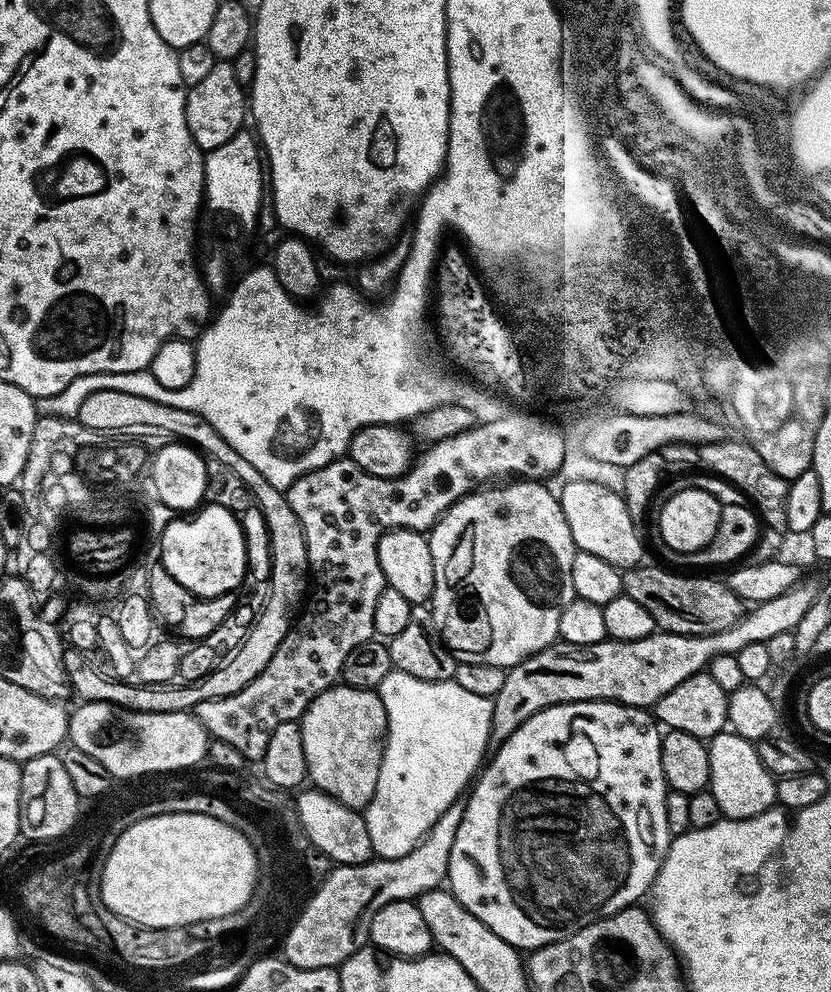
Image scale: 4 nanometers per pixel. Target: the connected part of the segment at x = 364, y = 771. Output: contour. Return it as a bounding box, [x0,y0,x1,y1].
[298,686,388,810]

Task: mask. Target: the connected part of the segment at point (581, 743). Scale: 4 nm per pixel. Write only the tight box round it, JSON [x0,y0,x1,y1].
[446,700,670,950]

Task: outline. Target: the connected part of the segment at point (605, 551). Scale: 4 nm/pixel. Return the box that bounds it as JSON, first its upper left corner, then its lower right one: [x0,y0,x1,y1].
[558,481,645,570]

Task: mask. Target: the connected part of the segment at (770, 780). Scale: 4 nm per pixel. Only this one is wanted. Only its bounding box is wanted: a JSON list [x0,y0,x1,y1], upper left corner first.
[707,730,777,819]

